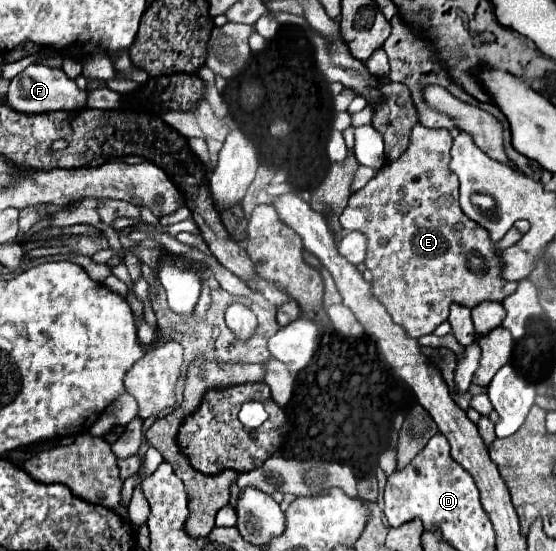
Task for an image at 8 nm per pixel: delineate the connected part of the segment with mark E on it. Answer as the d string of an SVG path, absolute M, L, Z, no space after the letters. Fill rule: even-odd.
M417 124L405 154L395 162L387 162L365 188L353 192L339 216L343 230L357 230L367 236L365 266L373 272L373 294L383 302L393 322L399 324L409 338L431 334L447 320L451 304L475 308L481 302L503 302L517 290L515 282L501 278L503 262L499 252L519 242L521 234L517 228L511 228L505 238L493 242L481 224L463 214L459 206L459 182L455 174L447 170L451 142L453 136L449 130L431 130Z

